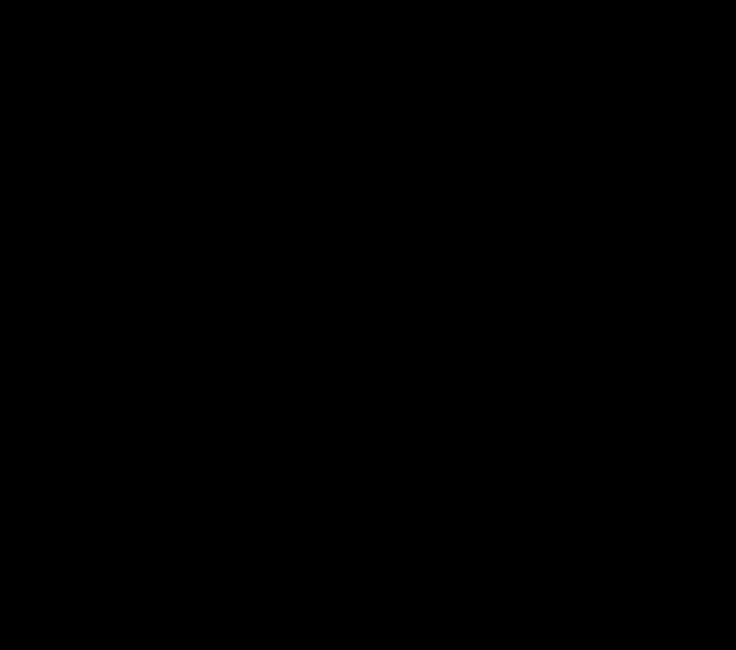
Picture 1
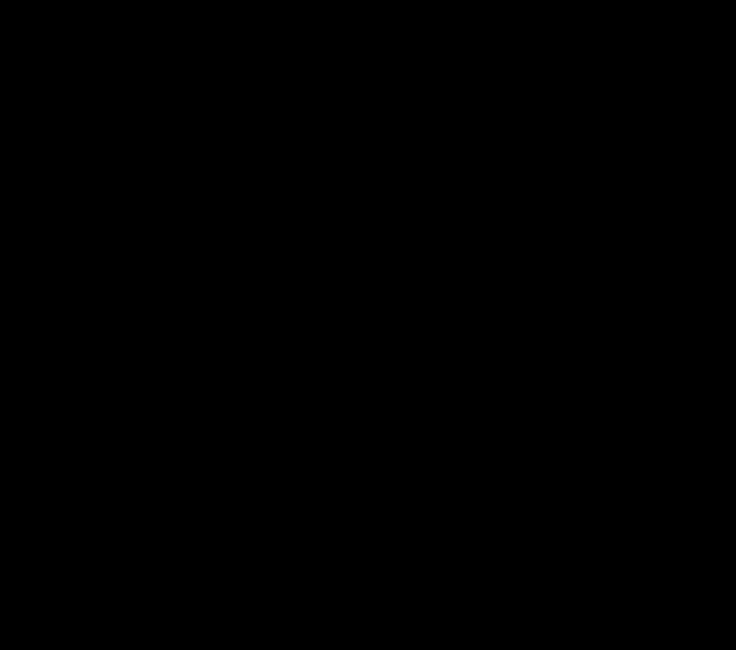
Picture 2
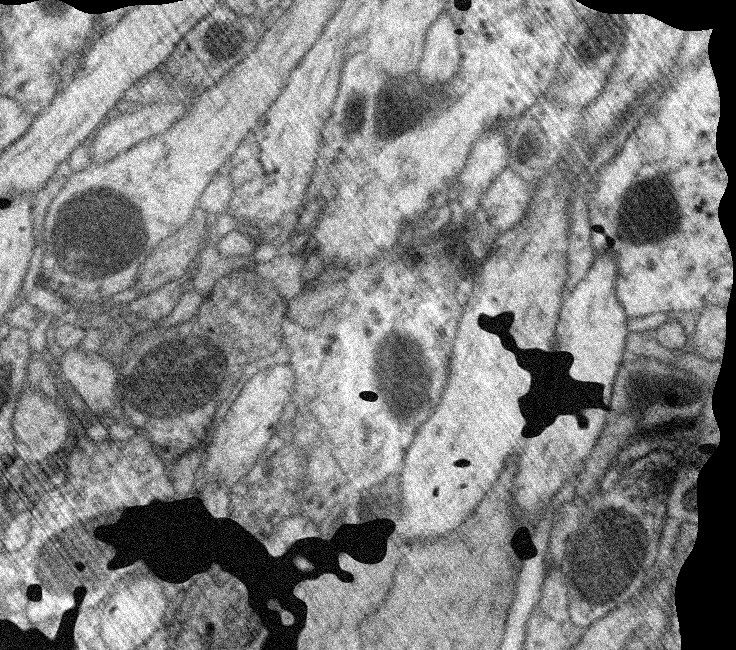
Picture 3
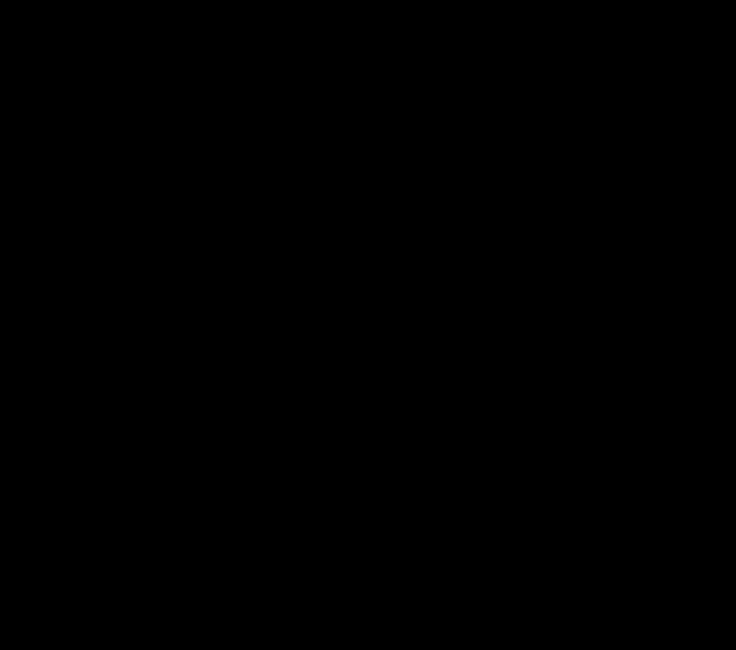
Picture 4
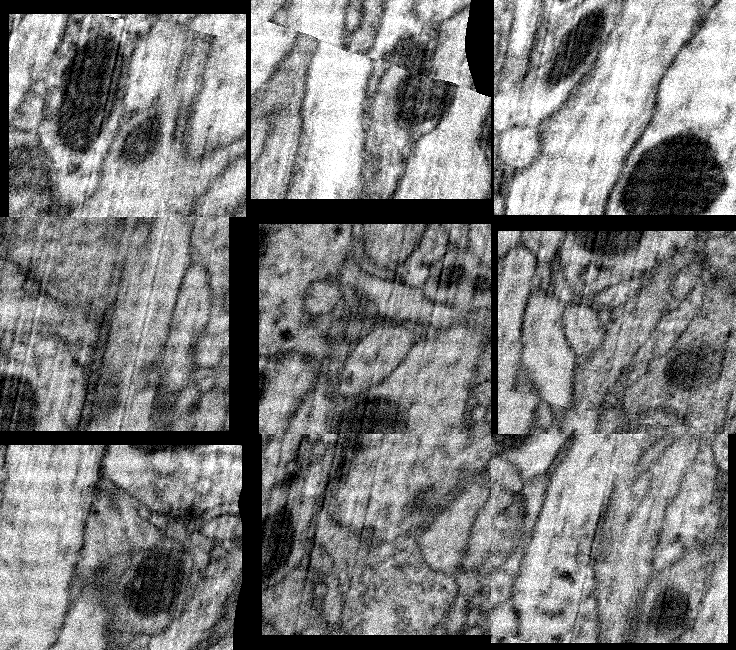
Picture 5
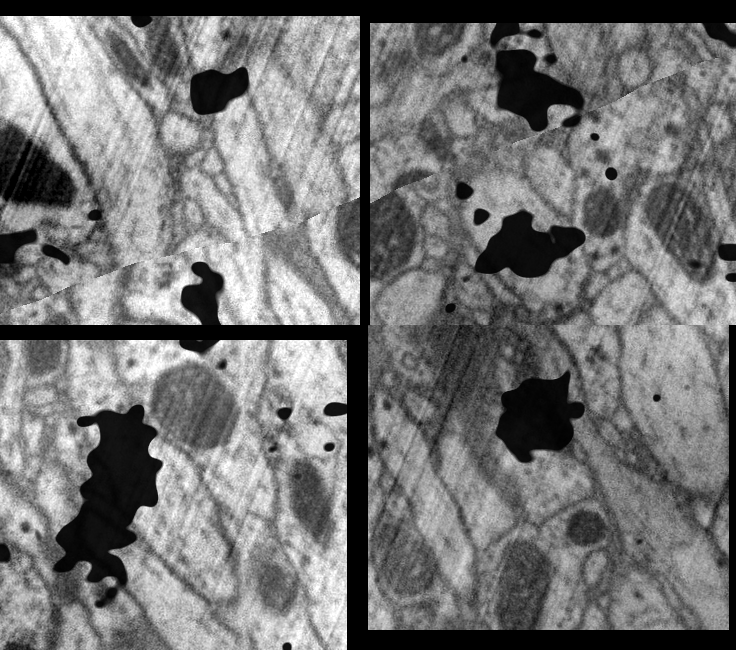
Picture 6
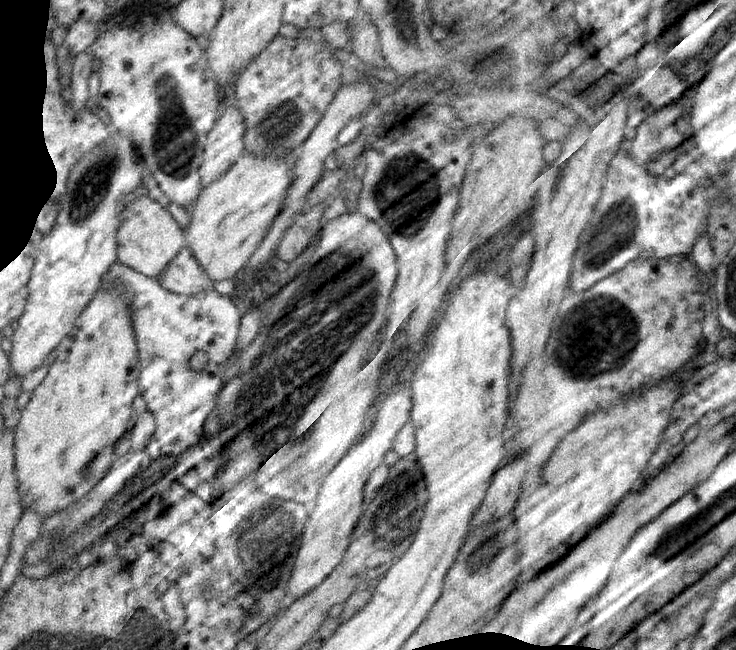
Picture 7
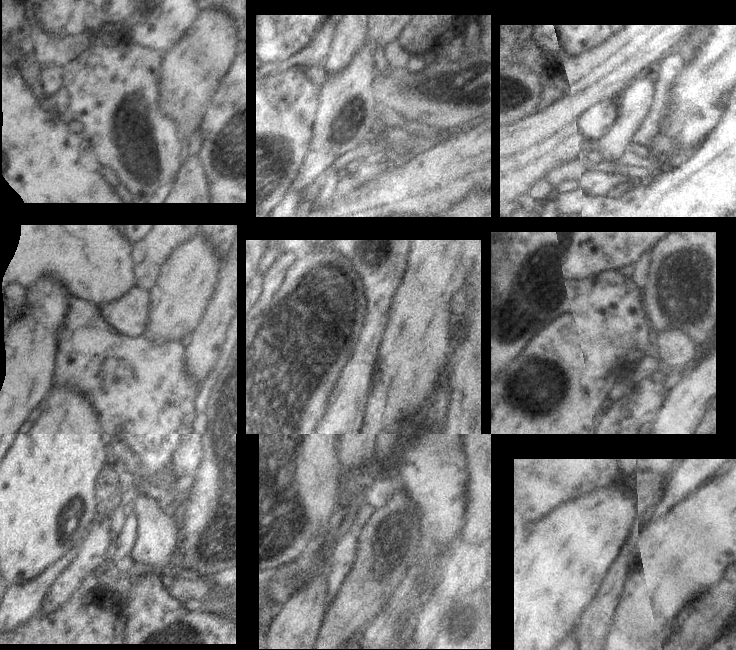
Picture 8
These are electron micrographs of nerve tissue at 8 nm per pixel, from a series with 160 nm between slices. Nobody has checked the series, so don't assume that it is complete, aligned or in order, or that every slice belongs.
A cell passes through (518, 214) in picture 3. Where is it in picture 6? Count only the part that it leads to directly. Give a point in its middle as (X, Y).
(176, 134)

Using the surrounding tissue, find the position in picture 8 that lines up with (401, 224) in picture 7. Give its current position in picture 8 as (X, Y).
(366, 268)

